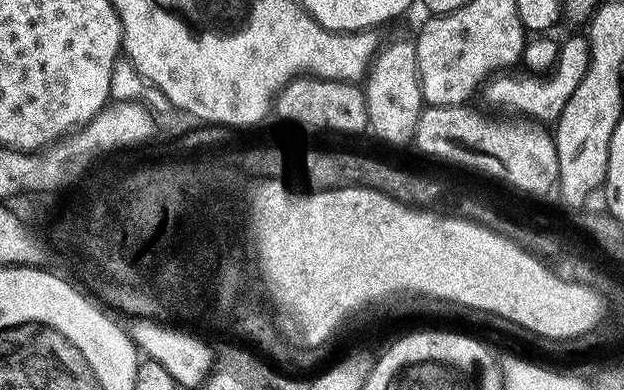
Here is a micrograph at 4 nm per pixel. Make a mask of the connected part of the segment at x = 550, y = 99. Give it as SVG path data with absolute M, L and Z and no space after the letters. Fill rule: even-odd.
M585 35L570 36L561 41L558 49L558 61L554 63L552 71L546 74L522 74L526 76L510 76L514 74L498 74L487 79L481 85L480 97L486 104L494 108L515 108L515 113L535 122L557 121L558 115L564 110L564 102L572 98L572 90L584 78L584 70L588 68L590 57L590 42ZM550 76L550 77L546 77Z

